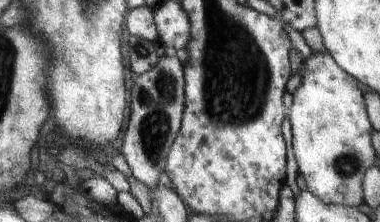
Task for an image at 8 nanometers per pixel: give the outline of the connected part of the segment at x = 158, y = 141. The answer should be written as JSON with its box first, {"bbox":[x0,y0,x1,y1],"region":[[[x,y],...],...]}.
{"bbox":[121,54,186,189],"region":[[[165,54],[151,71],[136,79],[131,92],[131,107],[131,121],[121,153],[134,177],[150,189],[155,189],[167,170],[167,157],[170,157],[178,140],[183,109],[186,109],[186,75],[183,75],[183,67],[177,56]]]}

